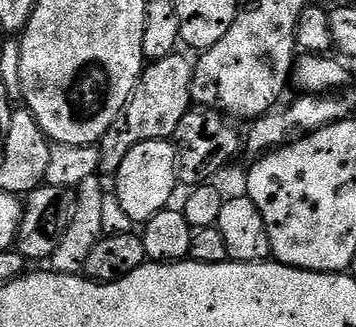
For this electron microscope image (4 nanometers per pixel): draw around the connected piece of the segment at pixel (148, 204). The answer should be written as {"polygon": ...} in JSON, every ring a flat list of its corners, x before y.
{"polygon":[[173,140,145,141,136,143,128,155,124,155,124,163,120,163,117,173,113,174,114,193,118,196,118,205,122,213,130,221,145,223,151,221,161,209,167,208,174,197,174,188,179,188,176,159,178,152,174,149]]}

